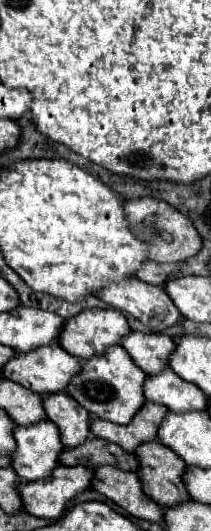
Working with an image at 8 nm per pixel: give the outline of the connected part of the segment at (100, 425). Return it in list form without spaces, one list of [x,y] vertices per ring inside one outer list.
[[[146,402],[130,424],[120,426],[120,424],[96,418],[92,422],[92,432],[98,438],[114,442],[128,452],[134,452],[134,450],[138,450],[138,446],[156,440],[158,426],[162,424],[166,412],[168,412],[166,406],[156,404],[156,402]]]

